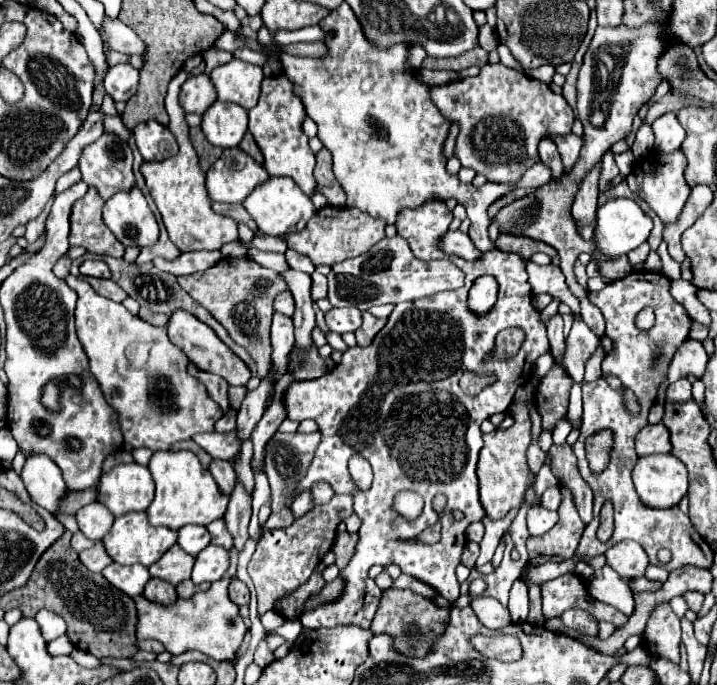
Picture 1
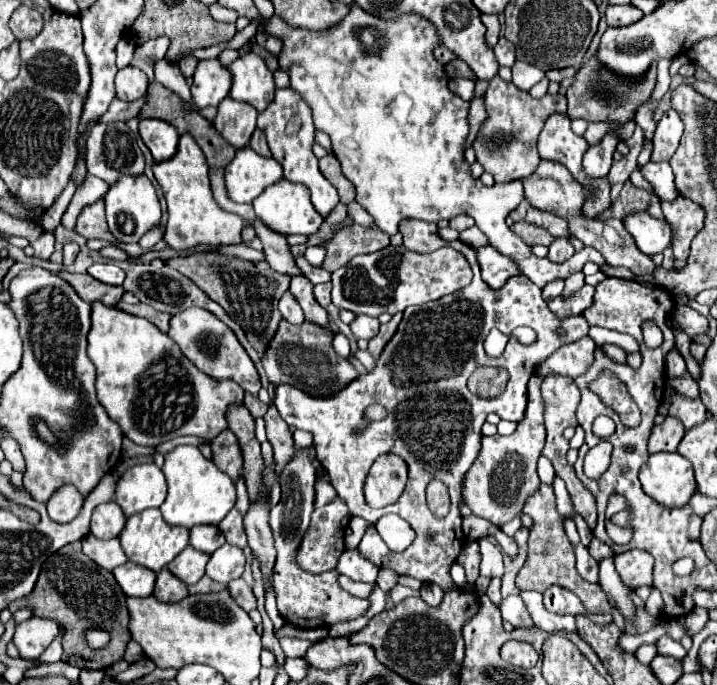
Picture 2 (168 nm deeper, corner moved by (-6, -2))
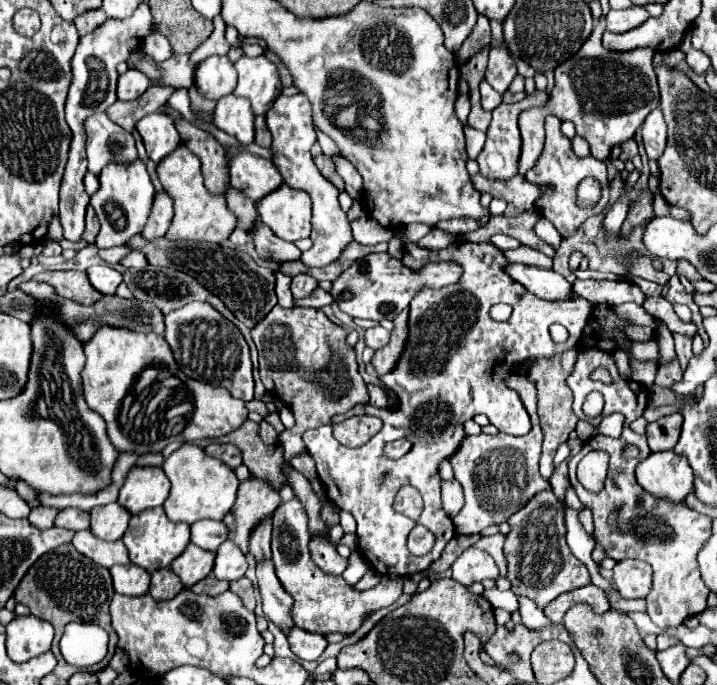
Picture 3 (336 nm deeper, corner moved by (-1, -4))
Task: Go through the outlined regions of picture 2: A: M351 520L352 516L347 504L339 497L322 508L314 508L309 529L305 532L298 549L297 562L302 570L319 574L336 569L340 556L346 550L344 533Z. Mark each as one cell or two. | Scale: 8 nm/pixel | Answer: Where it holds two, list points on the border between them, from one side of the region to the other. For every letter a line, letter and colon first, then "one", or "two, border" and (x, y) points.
A: one

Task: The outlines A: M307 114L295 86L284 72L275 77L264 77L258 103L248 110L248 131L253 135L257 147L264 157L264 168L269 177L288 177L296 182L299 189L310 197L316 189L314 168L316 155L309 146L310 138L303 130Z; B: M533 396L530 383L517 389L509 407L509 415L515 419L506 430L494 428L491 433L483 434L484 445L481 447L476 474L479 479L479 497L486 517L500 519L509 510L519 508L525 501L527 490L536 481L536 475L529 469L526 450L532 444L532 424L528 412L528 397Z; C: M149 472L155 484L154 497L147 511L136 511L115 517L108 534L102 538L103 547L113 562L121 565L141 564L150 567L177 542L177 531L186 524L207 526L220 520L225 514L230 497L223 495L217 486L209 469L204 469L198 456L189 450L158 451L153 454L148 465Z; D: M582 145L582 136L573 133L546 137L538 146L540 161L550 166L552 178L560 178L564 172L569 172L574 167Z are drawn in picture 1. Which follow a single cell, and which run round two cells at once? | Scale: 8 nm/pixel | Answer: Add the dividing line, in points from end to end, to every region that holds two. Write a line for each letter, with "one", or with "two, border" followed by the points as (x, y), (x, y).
A: one
B: one
C: two, border (146, 511), (147, 520), (152, 525), (164, 526), (176, 531)
D: two, border (552, 137), (551, 139), (558, 151), (561, 165), (565, 171)

